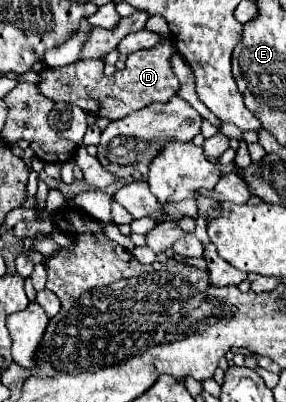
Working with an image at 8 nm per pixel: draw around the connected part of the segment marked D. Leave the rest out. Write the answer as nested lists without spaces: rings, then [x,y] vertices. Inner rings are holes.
[[[170,40],[157,44],[151,50],[137,50],[127,56],[125,68],[117,70],[109,78],[103,74],[103,62],[91,58],[77,60],[75,64],[63,68],[45,68],[41,72],[43,82],[39,82],[39,90],[51,100],[77,104],[95,116],[107,116],[111,120],[125,118],[135,110],[141,110],[153,102],[167,102],[173,94],[177,94],[179,80],[169,64],[169,58],[175,51],[175,45]]]

